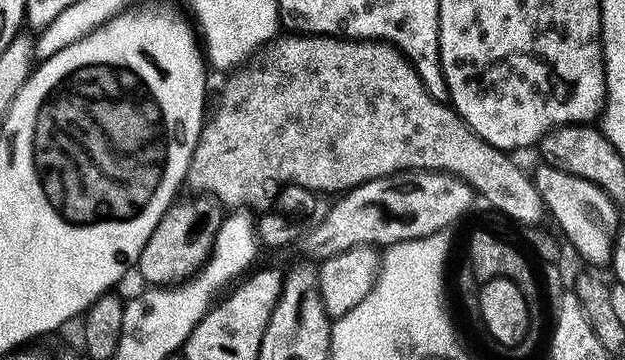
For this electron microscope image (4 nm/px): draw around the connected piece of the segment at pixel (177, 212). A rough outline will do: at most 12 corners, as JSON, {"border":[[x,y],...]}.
{"border":[[211,197],[172,206],[140,254],[145,284],[171,287],[208,259],[226,215]]}

